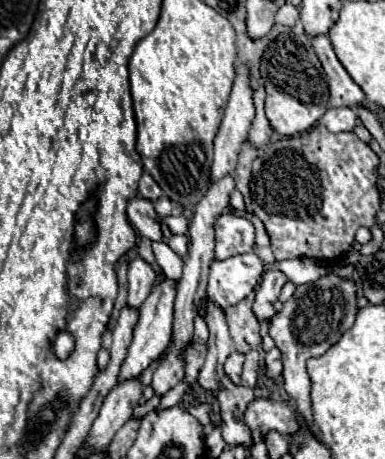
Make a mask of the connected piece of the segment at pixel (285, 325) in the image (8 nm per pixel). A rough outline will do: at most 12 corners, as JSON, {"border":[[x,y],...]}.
{"border":[[333,273],[297,285],[269,335],[285,391],[313,427],[305,363],[351,329],[357,287]]}

